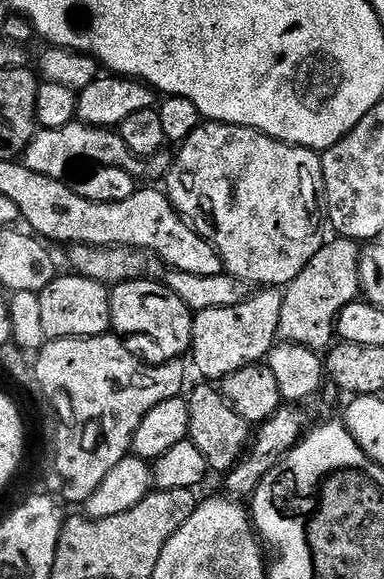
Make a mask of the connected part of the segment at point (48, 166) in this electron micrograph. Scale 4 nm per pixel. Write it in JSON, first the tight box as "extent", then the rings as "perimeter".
{"extent":[24,119,172,183],"perimeter":[[[75,119],[68,127],[56,127],[55,129],[39,128],[38,132],[28,143],[24,154],[24,164],[28,171],[36,171],[36,175],[48,175],[48,179],[66,181],[71,165],[77,161],[95,161],[95,166],[120,167],[128,171],[135,179],[147,177],[147,182],[158,183],[170,172],[172,157],[169,152],[163,151],[154,157],[141,158],[132,155],[128,151],[128,143],[114,129],[101,129],[95,125],[83,125]]]}

